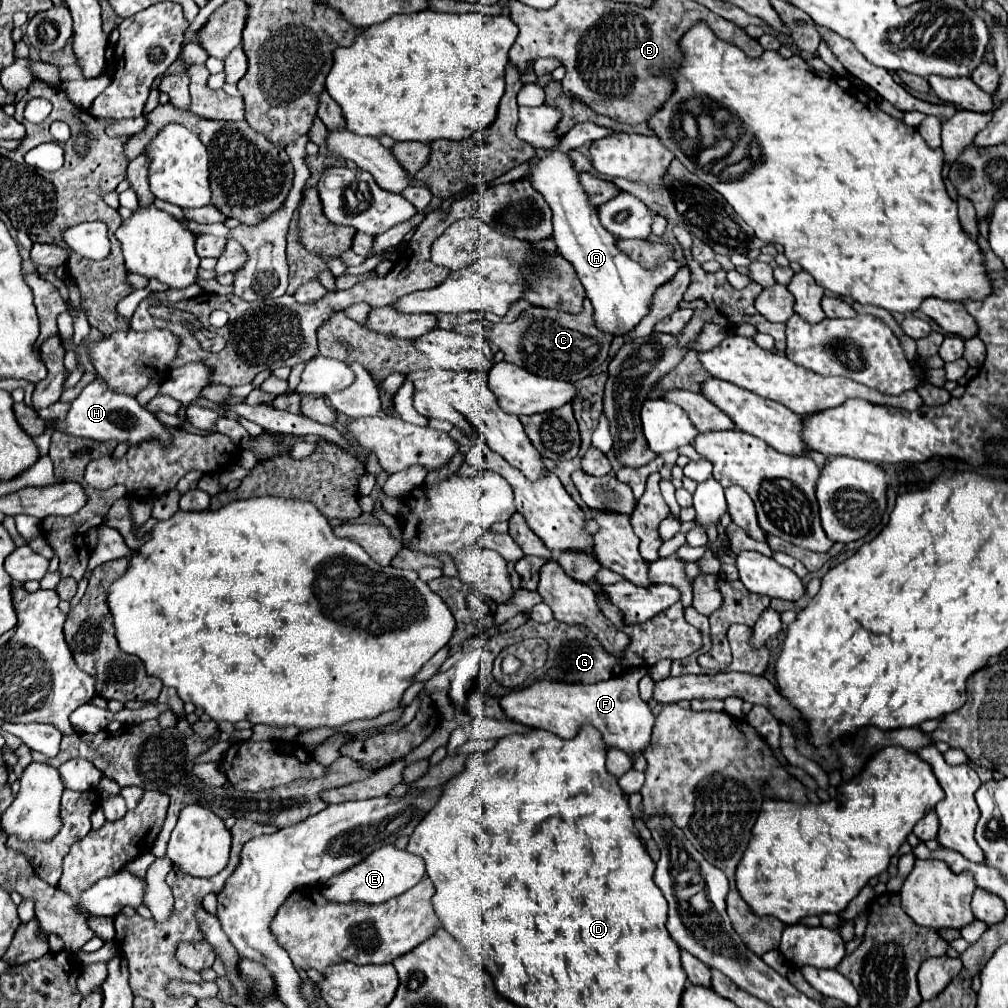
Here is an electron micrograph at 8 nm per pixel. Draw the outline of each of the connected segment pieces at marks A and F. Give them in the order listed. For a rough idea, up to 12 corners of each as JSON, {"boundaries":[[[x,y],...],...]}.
{"boundaries":[[[519,109],[537,157],[523,179],[553,211],[557,251],[575,267],[595,327],[627,337],[677,273],[617,247],[557,149],[561,111]],[[647,669],[591,685],[543,677],[503,695],[515,723],[563,739],[583,723],[627,755],[649,745]]]}

